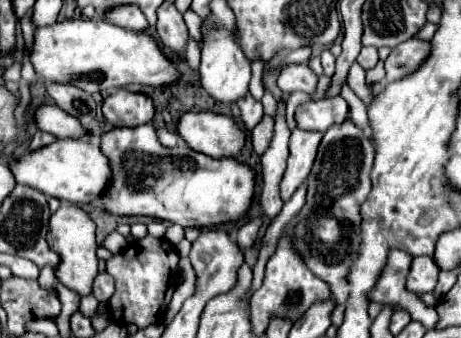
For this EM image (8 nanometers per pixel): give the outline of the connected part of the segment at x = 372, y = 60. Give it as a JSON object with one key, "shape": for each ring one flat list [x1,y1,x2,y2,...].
{"shape":[[363,47,359,57,357,57,357,63,363,67,363,69,371,69,373,65,377,65,379,57,377,57,377,49,373,47]]}

